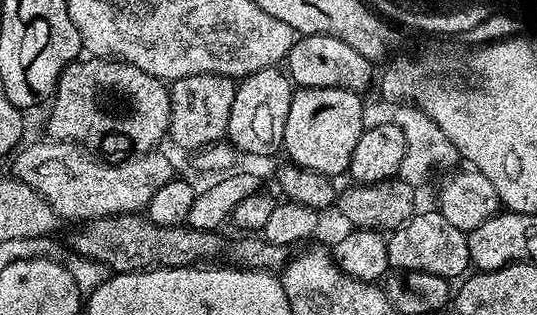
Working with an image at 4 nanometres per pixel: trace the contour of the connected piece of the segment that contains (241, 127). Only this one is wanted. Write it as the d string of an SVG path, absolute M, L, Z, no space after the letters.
M272 67L252 73L238 86L236 104L231 116L230 138L240 141L251 153L271 153L283 141L287 116L291 113L293 81L282 68Z

